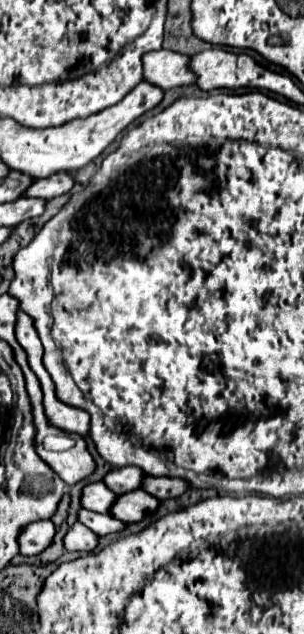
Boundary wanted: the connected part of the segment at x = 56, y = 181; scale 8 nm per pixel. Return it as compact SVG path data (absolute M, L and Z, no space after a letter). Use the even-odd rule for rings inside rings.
M67 171L53 173L51 177L45 177L41 181L33 181L33 185L25 191L27 197L41 197L41 199L53 199L63 193L69 193L75 183L75 177Z

